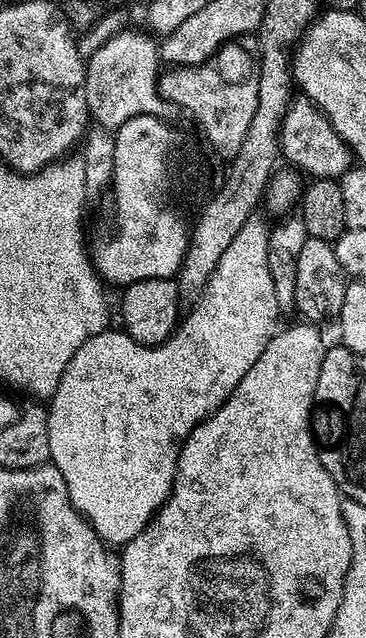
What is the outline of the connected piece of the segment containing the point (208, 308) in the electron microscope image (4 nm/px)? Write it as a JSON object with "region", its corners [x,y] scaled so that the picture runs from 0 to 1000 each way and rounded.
{"region":[[[708,343],[669,350],[661,362],[650,362],[650,368],[639,368],[628,387],[617,387],[607,406],[596,408],[593,422],[582,425],[568,447],[533,467],[530,476],[536,480],[516,491],[511,486],[508,495],[484,508],[470,527],[451,531],[440,541],[423,544],[380,541],[355,524],[325,514],[317,517],[314,513],[298,513],[284,520],[257,525],[251,534],[224,538],[224,544],[213,544],[213,550],[202,550],[202,563],[191,563],[191,569],[169,588],[169,600],[158,600],[158,613],[148,613],[148,619],[128,630],[139,727],[150,729],[158,738],[169,738],[169,751],[180,751],[180,770],[191,776],[197,793],[249,820],[254,832],[298,856],[336,857],[347,854],[413,820],[415,809],[437,799],[437,793],[445,792],[470,768],[481,743],[481,723],[492,718],[492,704],[503,699],[505,688],[525,680],[525,671],[544,666],[557,655],[590,646],[609,635],[615,625],[650,607],[650,600],[661,600],[672,582],[683,582],[683,575],[694,575],[694,569],[705,569],[705,563],[716,556],[716,550],[727,550],[738,531],[754,527],[760,520],[754,497],[768,495],[768,487],[754,473],[749,444],[738,437],[738,418],[732,417],[735,361],[735,354],[721,354]]]}

